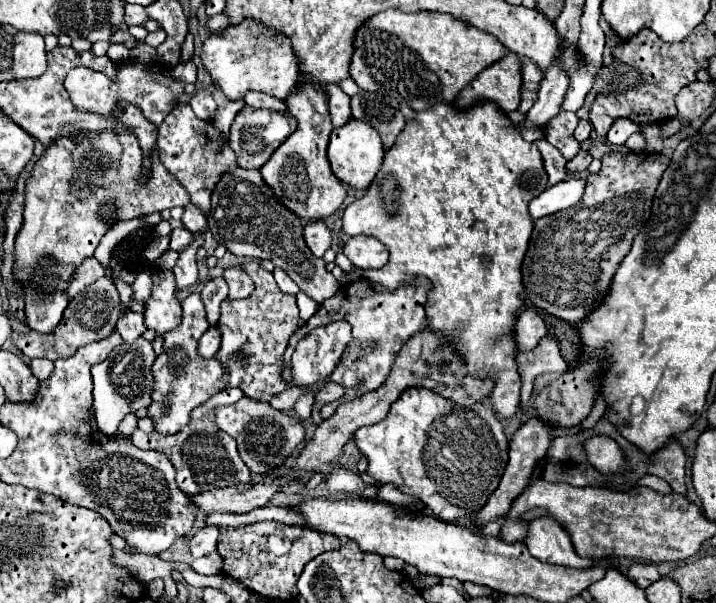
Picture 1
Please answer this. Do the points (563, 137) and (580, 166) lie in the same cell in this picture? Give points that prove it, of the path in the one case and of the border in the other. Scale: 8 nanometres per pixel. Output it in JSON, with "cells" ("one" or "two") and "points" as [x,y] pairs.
{"cells":"two","points":[[567,161],[571,160],[581,150]]}

